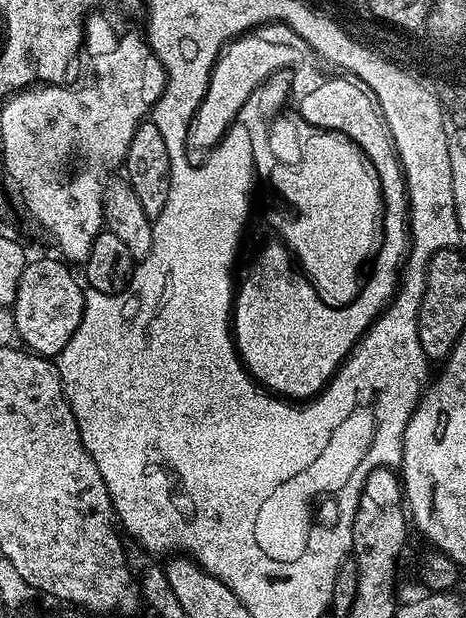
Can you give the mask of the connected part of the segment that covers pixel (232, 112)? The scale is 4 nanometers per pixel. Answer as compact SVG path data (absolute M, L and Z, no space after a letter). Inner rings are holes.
M259 24L241 36L235 36L214 62L210 80L206 83L206 93L197 108L193 109L186 126L186 151L191 157L202 158L219 144L230 125L238 120L248 94L256 90L273 72L290 70L308 56L308 45L296 30L286 24Z

